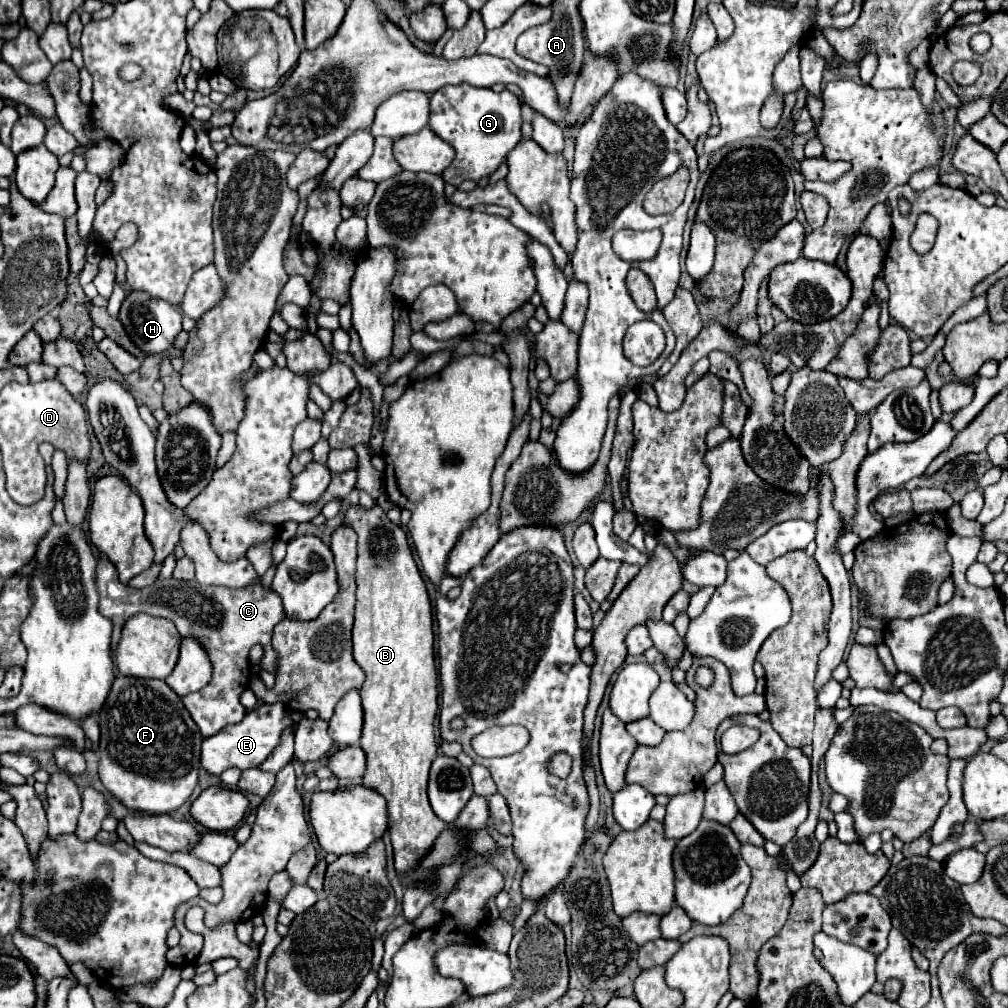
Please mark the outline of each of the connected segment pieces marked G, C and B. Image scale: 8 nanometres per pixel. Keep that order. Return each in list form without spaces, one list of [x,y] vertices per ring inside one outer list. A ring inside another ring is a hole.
[[[468,83],[446,85],[432,93],[428,125],[434,133],[438,133],[438,137],[456,149],[454,161],[442,173],[442,179],[454,187],[458,187],[464,179],[480,181],[484,175],[494,173],[506,159],[508,151],[522,139],[518,97],[508,91],[494,93],[492,89],[472,87]]]
[[[96,555],[96,589],[100,595],[100,613],[112,621],[126,621],[134,613],[158,615],[170,619],[182,637],[196,639],[210,657],[212,679],[196,693],[182,697],[184,707],[192,715],[202,735],[216,735],[220,729],[240,723],[246,709],[240,705],[240,695],[250,683],[250,649],[262,645],[263,668],[276,673],[277,655],[272,649],[272,629],[284,619],[282,601],[268,589],[256,585],[256,589],[234,591],[228,587],[208,587],[196,581],[156,579],[150,587],[134,589],[118,581],[116,567],[106,555]]]
[[[360,505],[350,507],[346,521],[358,533],[358,561],[356,561],[356,611],[354,611],[354,661],[366,673],[362,685],[364,705],[364,729],[360,747],[366,753],[366,773],[362,785],[374,789],[386,799],[388,805],[388,831],[394,845],[394,867],[398,877],[412,873],[424,861],[438,835],[446,829],[428,803],[426,783],[428,771],[436,757],[434,719],[438,713],[438,675],[434,663],[434,633],[432,633],[432,609],[412,559],[406,533],[400,525],[394,525],[380,507],[364,511]]]

